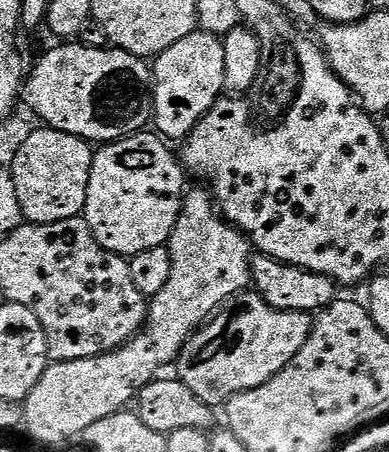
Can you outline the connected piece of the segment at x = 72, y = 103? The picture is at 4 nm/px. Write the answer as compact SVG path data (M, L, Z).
M61 42L50 52L45 52L41 56L41 61L28 73L23 84L23 104L26 104L35 115L41 119L42 125L54 128L60 132L66 132L72 136L77 136L81 140L87 140L97 146L112 144L114 140L122 140L124 136L133 136L137 132L146 131L150 127L153 118L153 69L142 57L135 54L127 54L122 48L104 46L105 48L88 48L81 42Z

